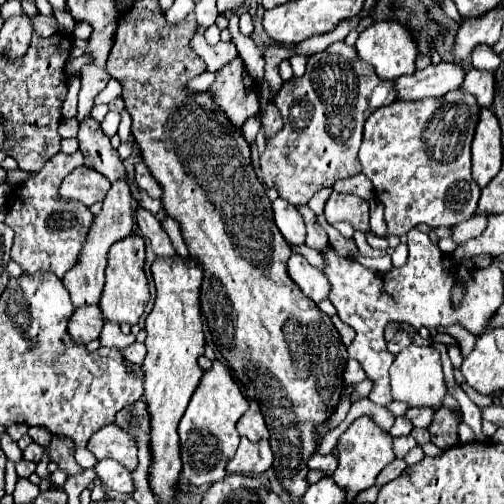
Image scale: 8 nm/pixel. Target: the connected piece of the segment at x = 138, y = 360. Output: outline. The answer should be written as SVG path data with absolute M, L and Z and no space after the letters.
M134 342L128 350L124 350L124 358L130 358L134 364L142 364L142 358L146 356L146 346L140 342Z

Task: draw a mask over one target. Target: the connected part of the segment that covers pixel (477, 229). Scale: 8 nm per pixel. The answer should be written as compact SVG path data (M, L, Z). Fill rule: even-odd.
M474 216L474 218L468 218L466 222L458 224L458 226L452 226L450 238L456 242L456 246L462 246L464 242L476 238L484 228L486 228L486 216Z

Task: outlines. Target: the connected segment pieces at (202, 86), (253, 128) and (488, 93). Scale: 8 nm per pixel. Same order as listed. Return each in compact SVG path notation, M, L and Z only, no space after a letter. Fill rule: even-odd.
M204 72L204 74L200 74L200 76L196 76L196 78L192 78L188 84L186 84L186 92L206 92L208 88L210 88L210 84L214 82L214 72Z
M252 116L252 118L246 120L246 124L242 126L244 138L246 138L246 142L248 142L250 146L256 144L256 134L258 134L258 130L260 130L260 120L258 120L258 116Z
M470 68L466 72L466 76L464 76L462 90L472 94L478 100L480 106L490 108L492 106L492 98L494 98L494 74Z

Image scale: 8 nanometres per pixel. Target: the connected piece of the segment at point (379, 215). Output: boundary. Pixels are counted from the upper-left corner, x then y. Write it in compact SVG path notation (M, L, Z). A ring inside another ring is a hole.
M378 198L370 200L370 226L372 226L372 232L376 232L378 236L382 238L388 236L386 222L384 222L384 204Z

